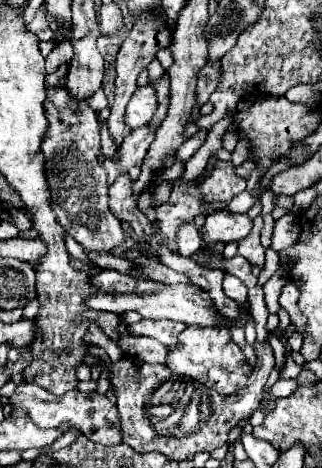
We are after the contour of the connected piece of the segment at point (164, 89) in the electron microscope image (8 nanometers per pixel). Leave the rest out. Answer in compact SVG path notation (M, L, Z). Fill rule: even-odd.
M162 75L162 79L158 79L158 81L154 83L154 89L156 89L156 93L158 93L158 109L156 109L154 117L152 117L152 121L148 123L148 125L150 125L152 129L160 127L160 123L164 121L164 117L166 117L166 111L168 111L168 95L170 95L170 81L166 81L166 75Z

